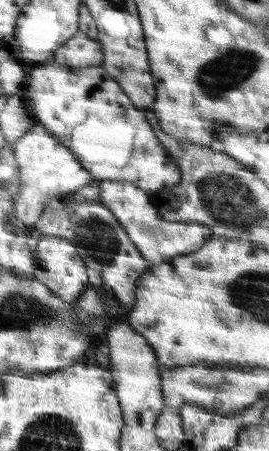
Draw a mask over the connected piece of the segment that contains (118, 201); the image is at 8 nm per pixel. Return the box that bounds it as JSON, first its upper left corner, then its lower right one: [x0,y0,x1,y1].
[98,180,214,267]

